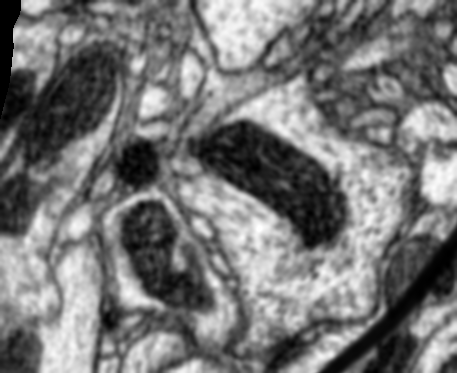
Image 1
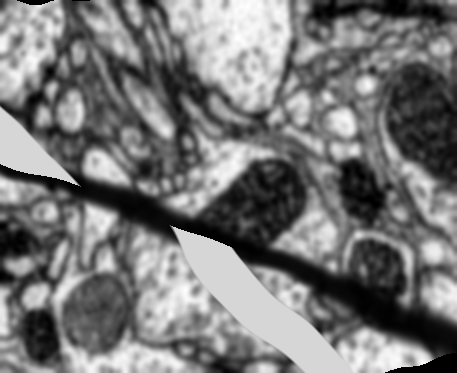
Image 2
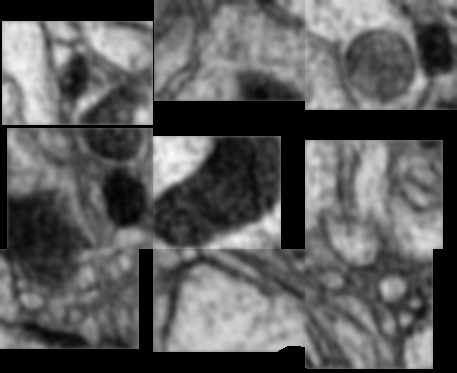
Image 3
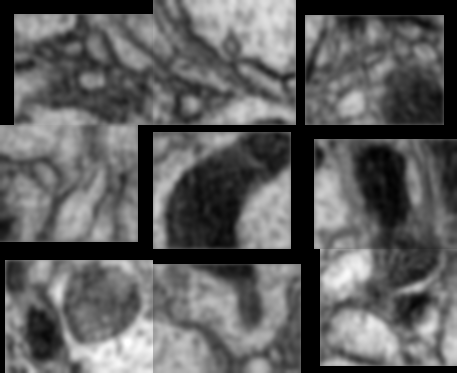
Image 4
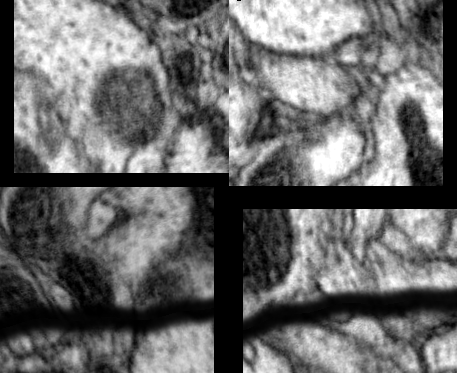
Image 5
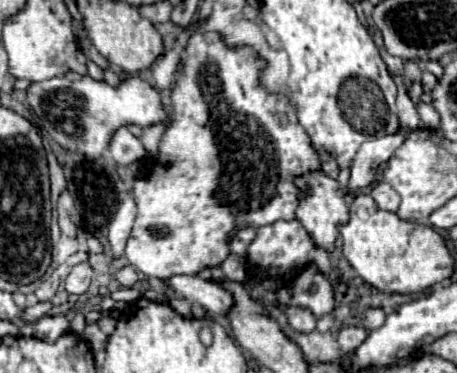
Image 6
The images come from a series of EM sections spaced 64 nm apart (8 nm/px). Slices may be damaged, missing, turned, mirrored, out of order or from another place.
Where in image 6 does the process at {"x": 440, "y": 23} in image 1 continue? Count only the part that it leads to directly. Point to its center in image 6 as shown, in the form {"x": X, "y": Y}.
{"x": 351, "y": 335}

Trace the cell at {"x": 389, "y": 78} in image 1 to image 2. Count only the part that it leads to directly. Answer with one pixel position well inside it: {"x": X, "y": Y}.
{"x": 133, "y": 141}

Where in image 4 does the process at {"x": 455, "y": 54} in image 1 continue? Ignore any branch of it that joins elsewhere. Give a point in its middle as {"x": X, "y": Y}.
{"x": 73, "y": 48}

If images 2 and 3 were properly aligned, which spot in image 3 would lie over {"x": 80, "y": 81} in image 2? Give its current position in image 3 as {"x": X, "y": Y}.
{"x": 386, "y": 309}

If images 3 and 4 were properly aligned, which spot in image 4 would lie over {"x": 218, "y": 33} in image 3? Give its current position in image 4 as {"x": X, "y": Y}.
{"x": 267, "y": 324}

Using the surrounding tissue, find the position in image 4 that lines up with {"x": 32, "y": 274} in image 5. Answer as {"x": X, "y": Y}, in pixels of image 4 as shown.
{"x": 429, "y": 227}

